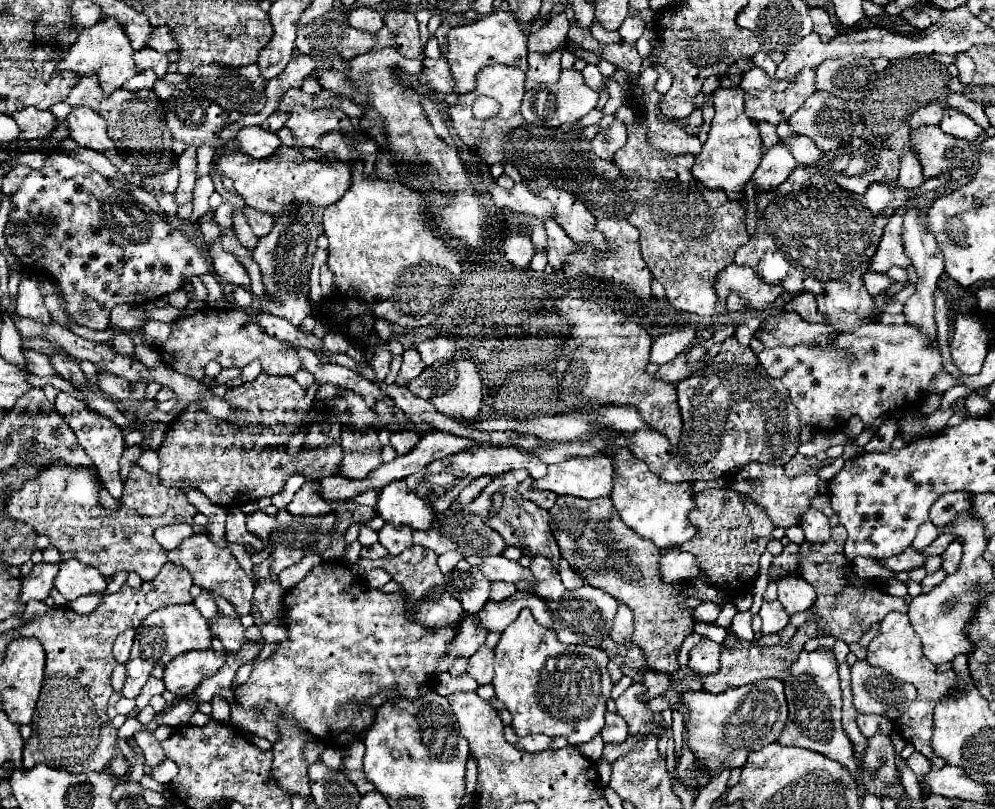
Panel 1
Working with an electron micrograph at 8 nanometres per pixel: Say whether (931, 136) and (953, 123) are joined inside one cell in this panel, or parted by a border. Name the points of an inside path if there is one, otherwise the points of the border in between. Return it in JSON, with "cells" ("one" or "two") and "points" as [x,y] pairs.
{"cells":"two","points":[[939,126],[941,131],[944,131],[947,135],[957,139],[967,139],[970,142]]}

